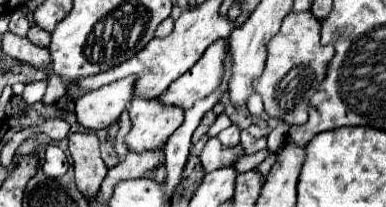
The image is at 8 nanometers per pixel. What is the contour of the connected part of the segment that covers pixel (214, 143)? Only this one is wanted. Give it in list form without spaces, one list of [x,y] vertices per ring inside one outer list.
[[[213,137],[213,139],[209,139],[209,143],[205,145],[205,149],[203,149],[203,153],[199,155],[199,159],[201,159],[201,163],[203,163],[205,173],[211,173],[211,171],[215,171],[215,169],[219,169],[219,167],[225,167],[225,165],[235,163],[235,161],[237,161],[239,157],[243,157],[243,155],[245,155],[245,151],[243,151],[243,145],[241,145],[241,143],[239,143],[237,147],[225,147],[225,145],[219,143],[217,137]]]

